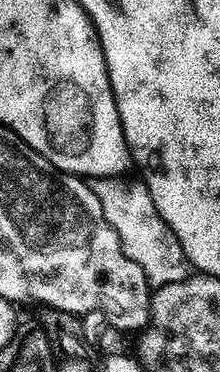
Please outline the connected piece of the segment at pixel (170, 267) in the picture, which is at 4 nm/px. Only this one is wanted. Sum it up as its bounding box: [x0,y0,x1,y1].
[90,176,190,287]

